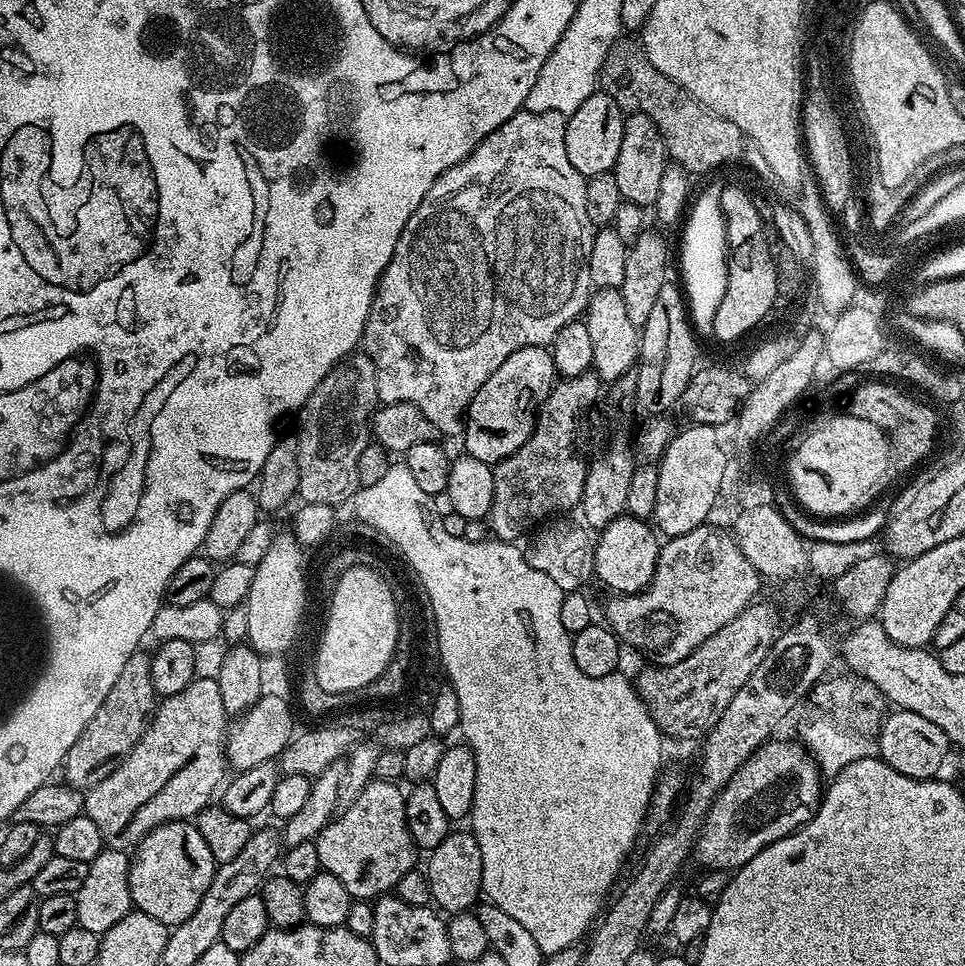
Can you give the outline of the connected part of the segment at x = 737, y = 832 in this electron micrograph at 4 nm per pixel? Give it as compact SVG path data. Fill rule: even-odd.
M773 738L750 754L748 761L726 782L718 798L704 815L704 824L696 835L694 860L704 870L735 870L741 868L750 858L757 856L766 846L786 838L798 831L803 824L810 822L816 814L822 799L822 773L814 757L808 753L803 743Z

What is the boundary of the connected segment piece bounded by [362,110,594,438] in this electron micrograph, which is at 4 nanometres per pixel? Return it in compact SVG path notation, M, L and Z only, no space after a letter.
M521 110L513 114L498 130L494 130L485 140L469 154L465 160L458 162L450 170L446 170L430 186L426 198L410 214L410 222L402 230L398 238L398 246L394 246L394 254L380 275L376 284L376 297L372 299L368 321L364 327L363 347L368 347L367 355L373 358L374 368L382 368L386 372L404 372L404 364L412 366L410 370L410 384L404 382L402 390L398 386L398 394L402 394L401 403L413 404L420 398L424 408L419 415L440 414L440 425L437 428L441 437L459 437L464 431L465 416L480 387L514 354L514 350L522 350L526 346L543 348L551 345L552 339L571 320L583 317L588 307L588 297L593 295L594 289L590 278L590 250L594 226L590 222L590 214L586 214L586 178L570 166L570 158L566 158L566 126L568 121L562 112L529 112Z

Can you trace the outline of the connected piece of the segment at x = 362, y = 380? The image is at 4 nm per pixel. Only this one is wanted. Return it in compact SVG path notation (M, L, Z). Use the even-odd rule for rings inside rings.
M356 359L341 360L332 368L298 413L300 425L294 428L294 434L300 447L298 496L303 503L339 506L343 500L351 501L360 488L358 460L370 443L370 421L376 414L379 396L369 361Z

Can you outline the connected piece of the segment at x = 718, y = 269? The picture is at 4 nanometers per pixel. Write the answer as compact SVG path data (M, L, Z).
M710 186L704 188L700 197L691 201L683 221L684 241L680 244L680 276L682 291L686 297L686 312L690 324L706 338L712 336L714 314L726 294L728 281L728 239L722 208L717 205L717 191Z

